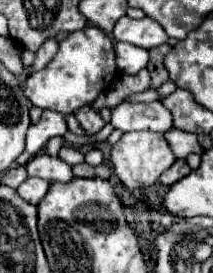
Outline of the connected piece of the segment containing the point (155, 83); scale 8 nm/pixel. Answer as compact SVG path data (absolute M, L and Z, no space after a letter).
M168 43L156 47L156 49L150 49L150 63L148 63L148 71L152 75L152 87L158 89L166 79L168 79L168 71L164 67L164 57L168 55L172 47Z

